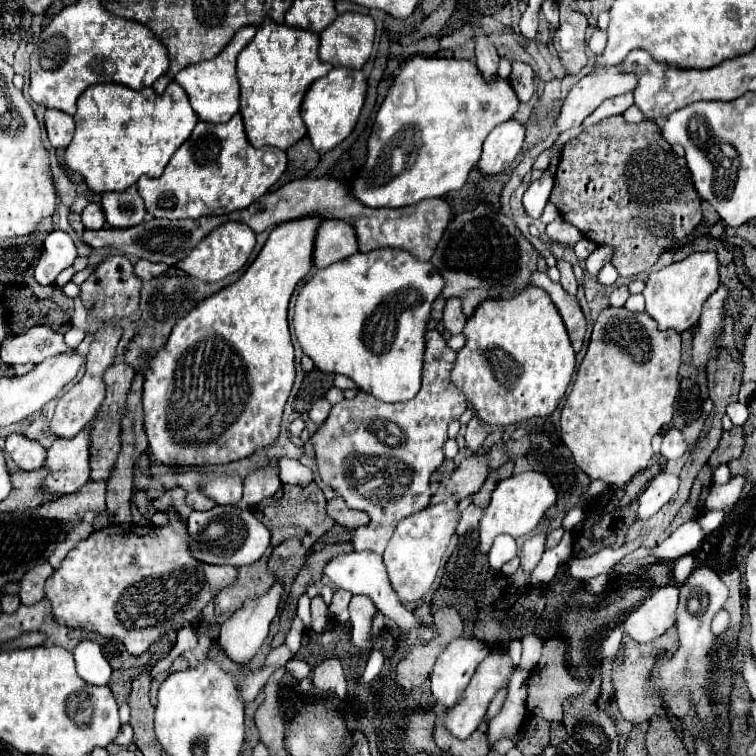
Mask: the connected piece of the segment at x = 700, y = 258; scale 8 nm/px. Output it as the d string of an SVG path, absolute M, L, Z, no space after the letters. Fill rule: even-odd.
M694 252L680 262L672 262L670 266L656 270L648 276L644 298L646 298L646 312L656 320L658 328L662 330L676 330L684 332L692 328L702 312L704 300L718 288L718 258L714 252Z

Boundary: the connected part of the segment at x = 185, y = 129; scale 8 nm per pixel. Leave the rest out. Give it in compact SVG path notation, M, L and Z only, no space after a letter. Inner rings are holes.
M170 82L164 94L156 94L152 88L132 90L122 84L94 84L78 98L74 122L76 134L66 148L66 164L84 176L92 194L104 194L126 190L140 176L158 178L172 154L192 134L198 116L178 82Z

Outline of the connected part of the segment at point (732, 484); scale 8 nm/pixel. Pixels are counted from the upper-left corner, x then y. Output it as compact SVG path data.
M734 476L726 486L712 486L710 494L706 498L706 512L712 510L722 510L722 512L730 512L742 496L742 488L746 484L744 476Z

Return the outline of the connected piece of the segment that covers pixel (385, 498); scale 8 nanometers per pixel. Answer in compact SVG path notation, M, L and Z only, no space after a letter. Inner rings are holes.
M438 330L426 332L426 350L422 366L422 388L410 402L386 404L374 396L358 390L356 398L334 404L330 416L318 426L312 436L318 474L346 504L370 516L370 524L354 530L352 542L356 552L370 550L384 554L390 534L398 522L430 502L430 476L444 462L442 446L448 440L446 430L452 420L458 420L468 408L462 394L454 394L446 382L454 350L450 350ZM372 462L380 462L378 468Z

